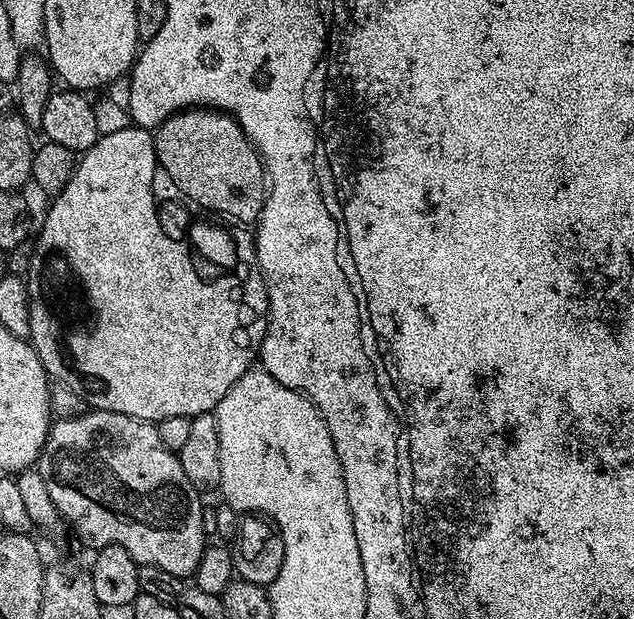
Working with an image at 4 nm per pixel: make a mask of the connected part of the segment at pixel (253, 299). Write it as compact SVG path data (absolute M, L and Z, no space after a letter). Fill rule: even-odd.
M127 126L124 130L116 130L116 134L99 136L88 151L81 153L80 159L75 163L72 178L68 178L68 186L64 186L64 190L57 192L51 199L54 201L42 220L42 229L39 232L37 229L30 254L30 269L24 273L24 279L26 290L30 293L29 339L34 349L40 353L47 373L55 381L72 386L72 390L82 393L91 409L128 414L137 420L157 422L164 418L193 418L205 412L213 413L220 398L224 398L224 394L228 394L234 383L259 359L270 303L266 297L266 284L261 278L254 278L251 284L242 284L238 274L231 274L219 284L202 284L200 279L191 276L184 249L179 244L164 242L164 237L156 234L150 224L148 210L150 199L156 194L153 149L154 137L151 129Z

